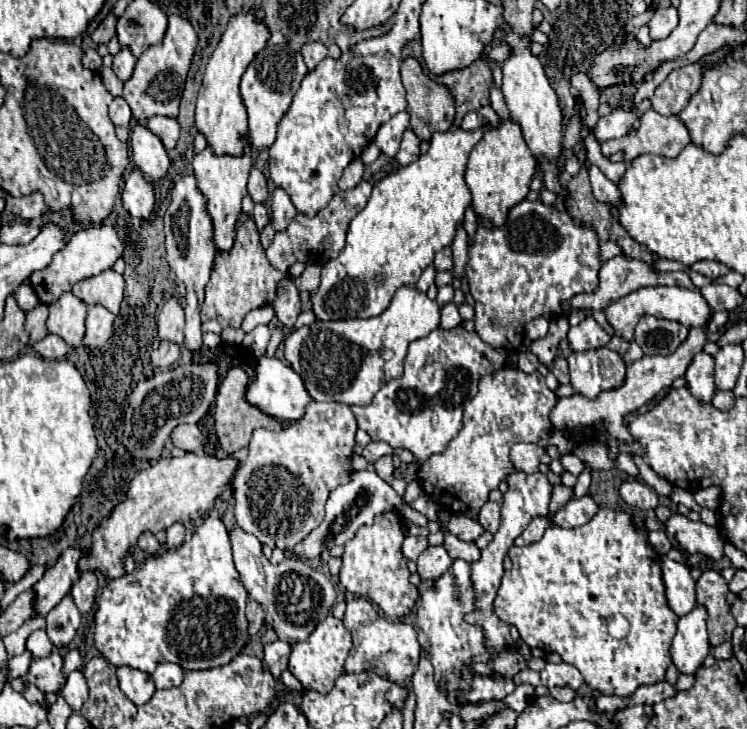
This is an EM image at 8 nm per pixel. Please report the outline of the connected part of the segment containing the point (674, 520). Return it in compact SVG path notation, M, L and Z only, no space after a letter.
M674 512L664 524L668 538L674 538L688 554L706 554L714 560L724 556L724 538L720 536L718 526L706 526L704 522L692 522L690 518Z

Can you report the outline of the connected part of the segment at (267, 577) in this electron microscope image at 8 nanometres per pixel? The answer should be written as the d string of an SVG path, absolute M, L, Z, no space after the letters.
M242 528L230 530L232 554L236 570L240 572L240 580L246 586L248 594L260 602L266 610L266 622L276 630L280 638L294 644L306 640L308 634L330 614L330 608L336 600L336 592L332 582L318 570L314 570L304 558L286 558L284 564L270 564L270 560L262 554L260 542L254 534L244 532Z

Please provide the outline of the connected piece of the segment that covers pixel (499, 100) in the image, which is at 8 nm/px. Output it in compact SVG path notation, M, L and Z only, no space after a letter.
M492 84L492 88L490 88L490 104L492 104L492 108L498 112L498 116L500 118L508 118L508 108L506 108L506 104L504 104L504 96L502 96L502 92Z

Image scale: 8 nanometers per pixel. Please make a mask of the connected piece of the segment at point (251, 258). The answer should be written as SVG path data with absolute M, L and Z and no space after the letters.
M242 212L238 222L236 222L234 246L228 252L218 250L214 256L214 268L212 268L210 282L206 284L206 300L204 300L202 312L200 312L202 322L216 318L224 326L238 328L250 310L260 308L268 302L274 304L276 288L278 288L278 282L282 282L282 280L294 282L294 286L298 288L298 294L300 294L300 310L308 312L310 310L310 292L314 292L318 288L318 282L320 282L320 266L310 262L300 276L292 276L290 272L276 270L266 258L266 252L260 244L258 228L256 228L254 220Z

